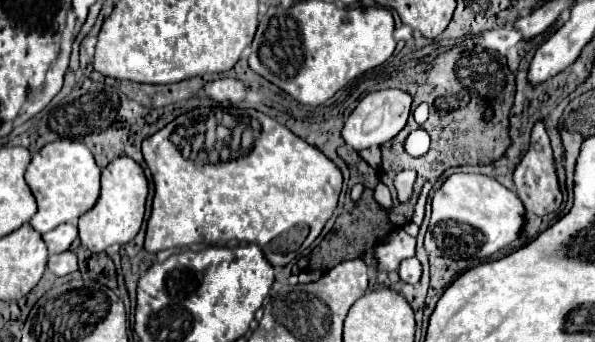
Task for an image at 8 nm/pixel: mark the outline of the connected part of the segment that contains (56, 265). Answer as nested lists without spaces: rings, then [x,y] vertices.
[[[63,251],[59,255],[51,255],[47,261],[47,269],[53,275],[67,275],[77,269],[77,255],[73,251]]]

